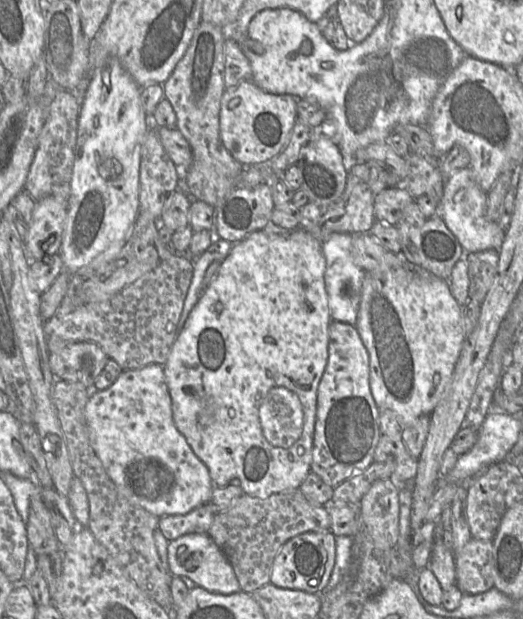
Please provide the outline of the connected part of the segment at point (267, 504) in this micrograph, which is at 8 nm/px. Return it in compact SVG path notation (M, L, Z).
M297 488L266 498L242 494L228 509L214 515L207 533L231 563L241 590L252 593L270 582L274 559L289 539L307 531L330 530L330 526L328 504L311 503Z

